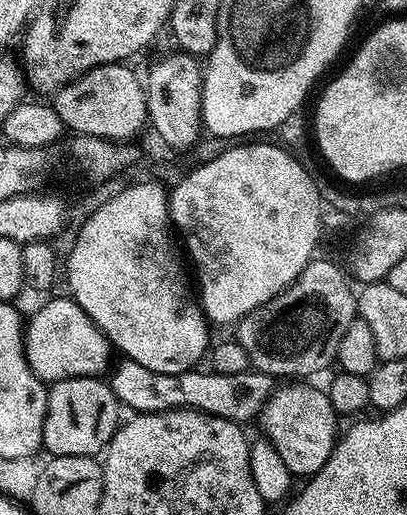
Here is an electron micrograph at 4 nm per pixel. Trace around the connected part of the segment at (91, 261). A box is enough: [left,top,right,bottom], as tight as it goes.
[64,179,212,372]

